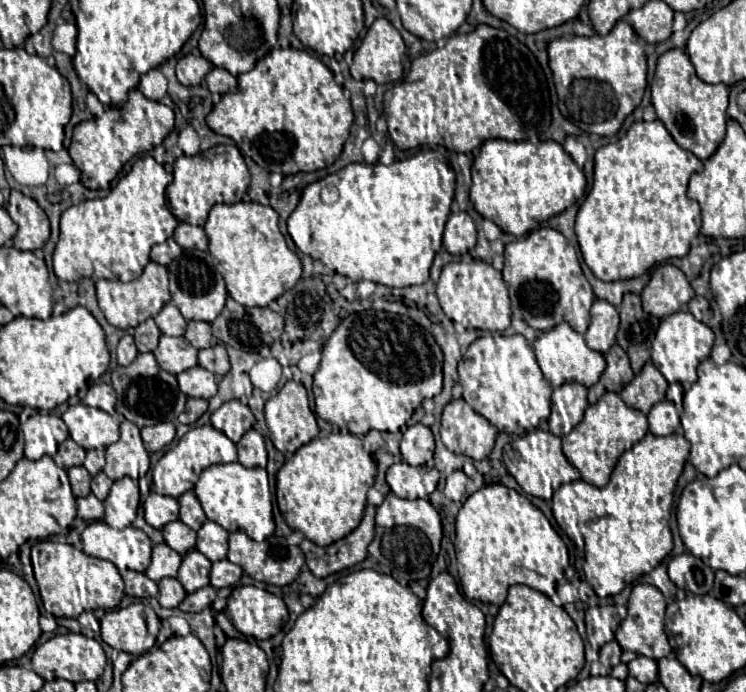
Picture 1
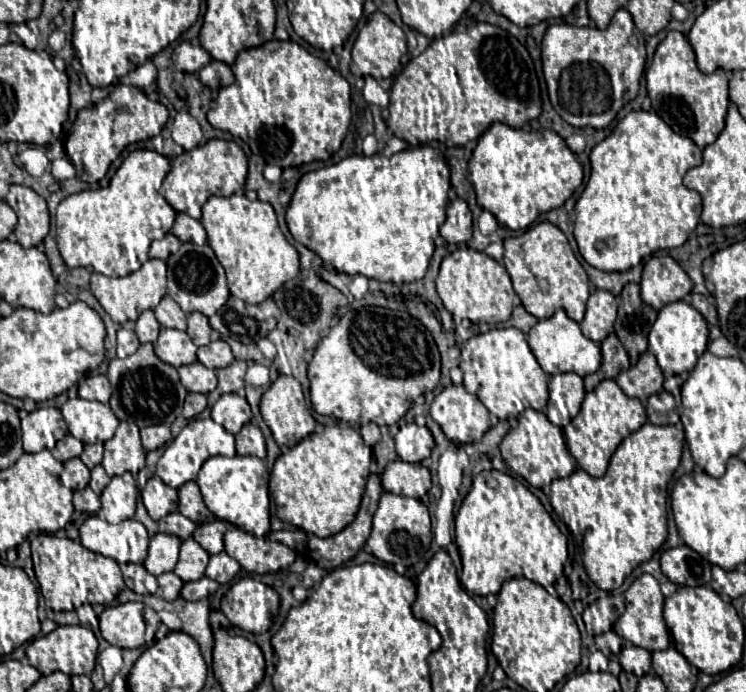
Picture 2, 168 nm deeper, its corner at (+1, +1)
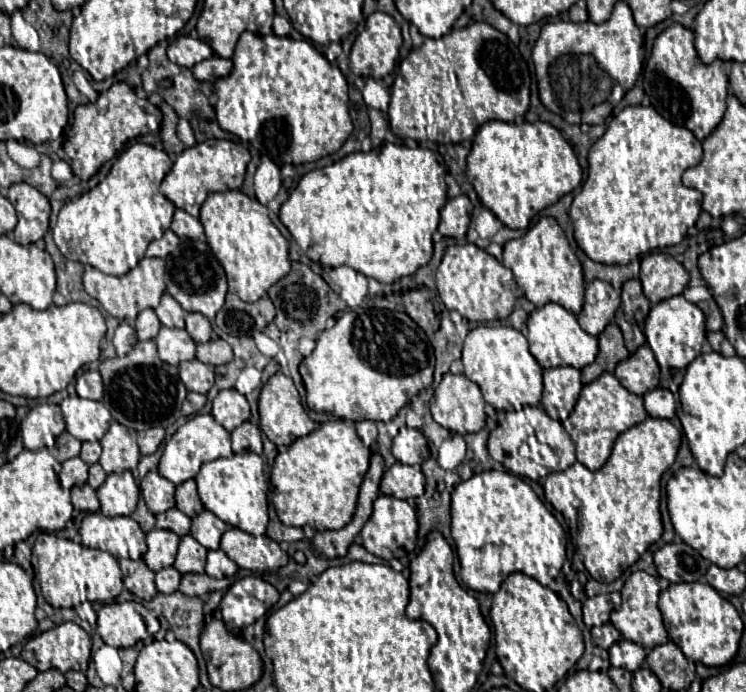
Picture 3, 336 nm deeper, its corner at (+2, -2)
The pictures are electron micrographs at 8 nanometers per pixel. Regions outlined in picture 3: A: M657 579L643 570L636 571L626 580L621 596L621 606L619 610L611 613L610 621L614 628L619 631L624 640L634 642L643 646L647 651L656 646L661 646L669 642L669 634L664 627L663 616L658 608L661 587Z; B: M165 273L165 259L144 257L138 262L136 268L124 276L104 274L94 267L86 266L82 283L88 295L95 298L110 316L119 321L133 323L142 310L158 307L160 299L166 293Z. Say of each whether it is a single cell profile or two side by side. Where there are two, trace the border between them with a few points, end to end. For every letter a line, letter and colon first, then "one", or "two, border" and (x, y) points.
A: one
B: one

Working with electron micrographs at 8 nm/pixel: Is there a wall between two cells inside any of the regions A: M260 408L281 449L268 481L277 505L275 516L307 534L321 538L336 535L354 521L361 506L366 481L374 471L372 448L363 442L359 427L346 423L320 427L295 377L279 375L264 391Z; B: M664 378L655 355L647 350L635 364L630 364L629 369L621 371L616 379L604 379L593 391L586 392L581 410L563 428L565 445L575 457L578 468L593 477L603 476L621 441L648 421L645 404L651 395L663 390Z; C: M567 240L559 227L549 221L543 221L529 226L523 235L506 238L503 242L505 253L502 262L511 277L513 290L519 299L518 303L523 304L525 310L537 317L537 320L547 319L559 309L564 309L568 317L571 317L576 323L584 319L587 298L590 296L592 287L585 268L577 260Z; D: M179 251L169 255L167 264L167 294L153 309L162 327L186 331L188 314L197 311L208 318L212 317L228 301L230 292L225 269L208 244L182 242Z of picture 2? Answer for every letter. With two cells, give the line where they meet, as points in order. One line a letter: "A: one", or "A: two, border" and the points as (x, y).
A: two, border (319, 426), (314, 432), (299, 440), (291, 448), (281, 451)
B: two, border (614, 379), (616, 384), (628, 396), (637, 398), (644, 405)
C: one
D: two, border (167, 293), (184, 312), (188, 313)

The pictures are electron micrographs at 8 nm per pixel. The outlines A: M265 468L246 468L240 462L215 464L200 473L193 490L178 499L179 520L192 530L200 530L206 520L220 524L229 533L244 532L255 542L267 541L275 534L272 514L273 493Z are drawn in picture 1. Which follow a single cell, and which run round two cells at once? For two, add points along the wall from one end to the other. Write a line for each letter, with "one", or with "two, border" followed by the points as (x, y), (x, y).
A: two, border (193, 490), (201, 505), (207, 519)

